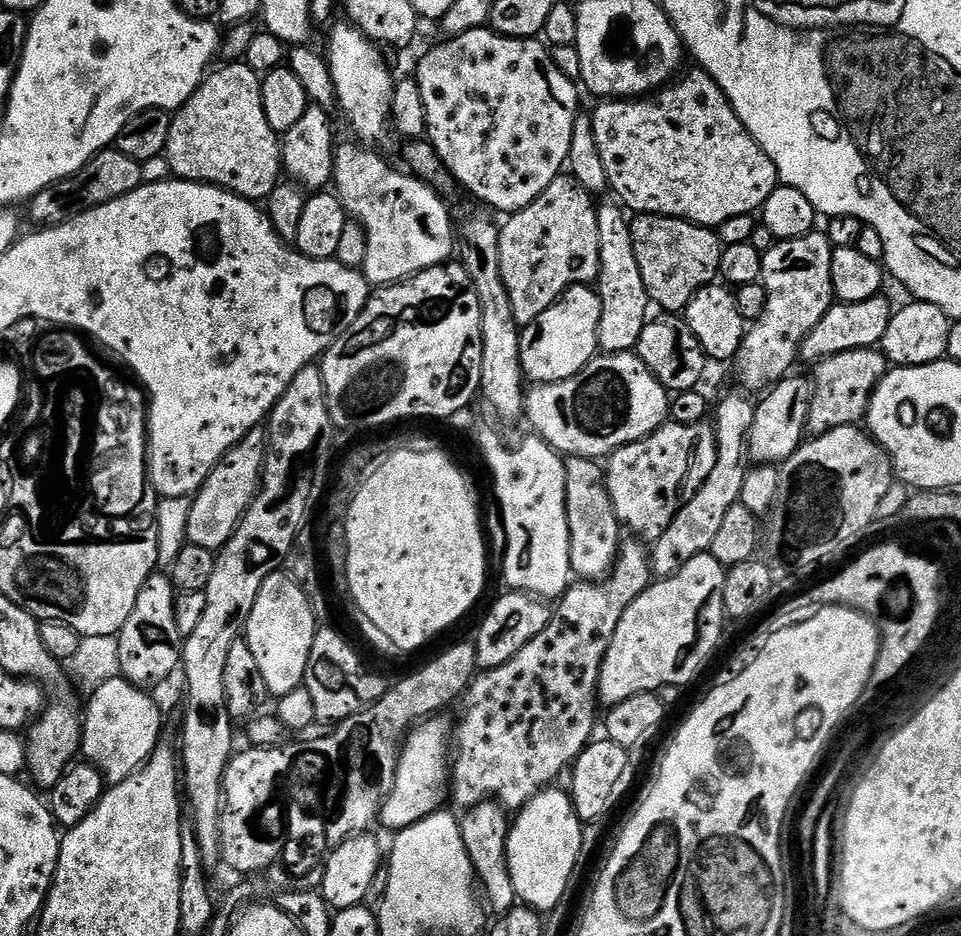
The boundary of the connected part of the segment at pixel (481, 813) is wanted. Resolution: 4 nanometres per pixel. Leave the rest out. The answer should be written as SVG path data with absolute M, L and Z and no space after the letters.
M483 800L482 803L475 804L473 808L469 808L463 813L460 820L462 842L466 842L466 850L470 854L472 869L476 872L479 887L486 897L487 907L491 911L493 908L496 914L508 912L518 904L516 887L510 878L510 870L508 869L509 827L509 813L504 805L497 804L495 800Z

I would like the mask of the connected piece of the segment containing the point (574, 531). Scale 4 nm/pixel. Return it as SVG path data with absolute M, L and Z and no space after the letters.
M569 456L564 461L566 470L566 510L568 511L568 525L570 526L570 562L573 573L584 582L600 582L616 565L616 556L620 553L622 543L622 525L614 514L612 495L608 492L606 472L599 468L596 460L585 456Z

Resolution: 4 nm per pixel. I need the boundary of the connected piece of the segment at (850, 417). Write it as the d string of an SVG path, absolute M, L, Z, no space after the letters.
M874 347L834 354L819 361L815 368L807 431L812 436L821 436L835 428L859 425L867 417L874 390L890 370L890 365L883 351L879 347Z

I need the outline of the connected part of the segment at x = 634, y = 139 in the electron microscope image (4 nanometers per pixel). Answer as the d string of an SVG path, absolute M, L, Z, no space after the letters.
M693 67L693 72L688 72L680 81L669 83L659 89L655 94L647 98L608 98L591 113L592 125L594 126L594 138L598 142L598 154L602 154L602 166L606 166L609 189L628 208L633 208L633 213L646 216L673 216L676 220L688 220L692 224L700 224L704 228L719 229L722 222L730 222L730 218L738 218L738 214L756 214L761 211L770 198L770 194L778 186L778 177L774 162L760 148L760 143L746 130L746 126L738 118L738 114L732 109L732 104L726 98L726 94L714 82L714 78L703 68Z

